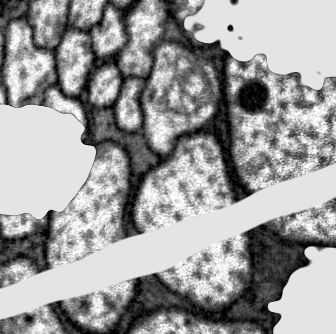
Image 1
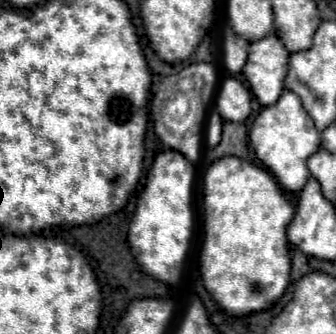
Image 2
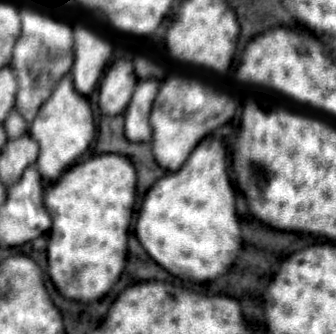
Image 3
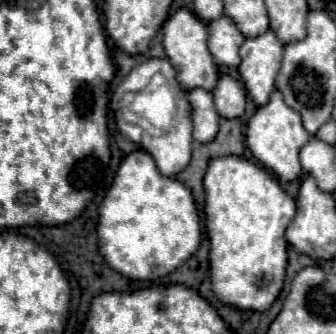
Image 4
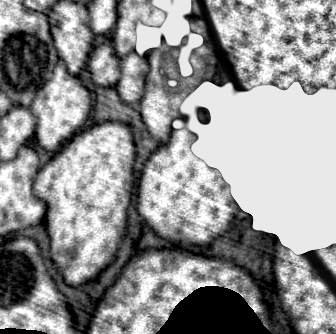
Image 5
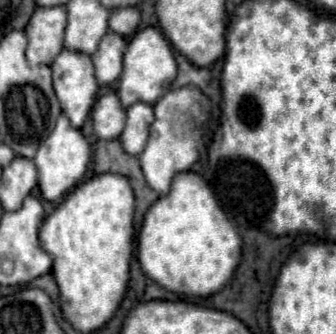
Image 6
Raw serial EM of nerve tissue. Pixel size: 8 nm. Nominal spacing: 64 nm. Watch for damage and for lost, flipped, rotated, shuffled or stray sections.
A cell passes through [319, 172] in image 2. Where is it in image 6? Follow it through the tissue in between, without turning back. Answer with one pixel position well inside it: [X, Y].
[18, 179]

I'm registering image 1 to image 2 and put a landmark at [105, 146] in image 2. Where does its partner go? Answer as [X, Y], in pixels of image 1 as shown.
[264, 132]

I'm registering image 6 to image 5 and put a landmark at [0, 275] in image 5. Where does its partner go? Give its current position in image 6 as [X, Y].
[10, 324]

